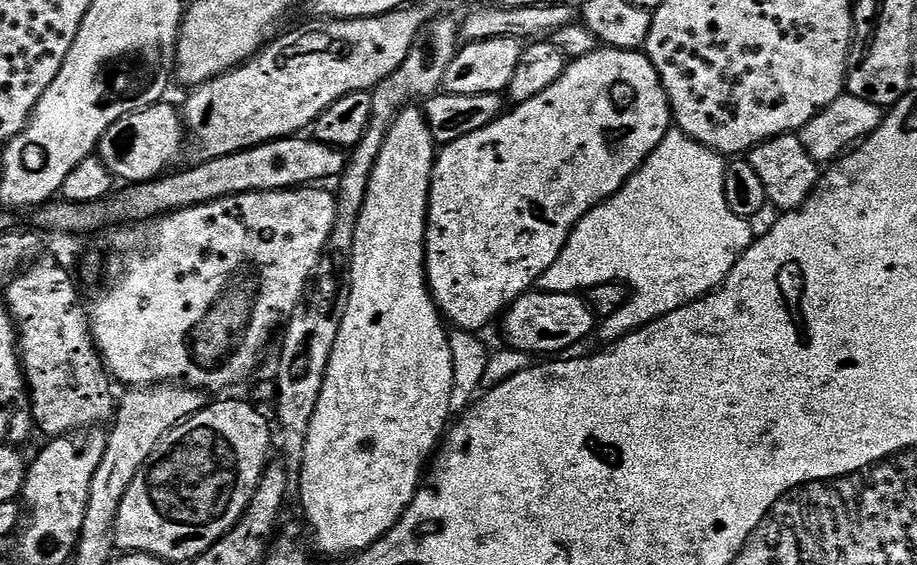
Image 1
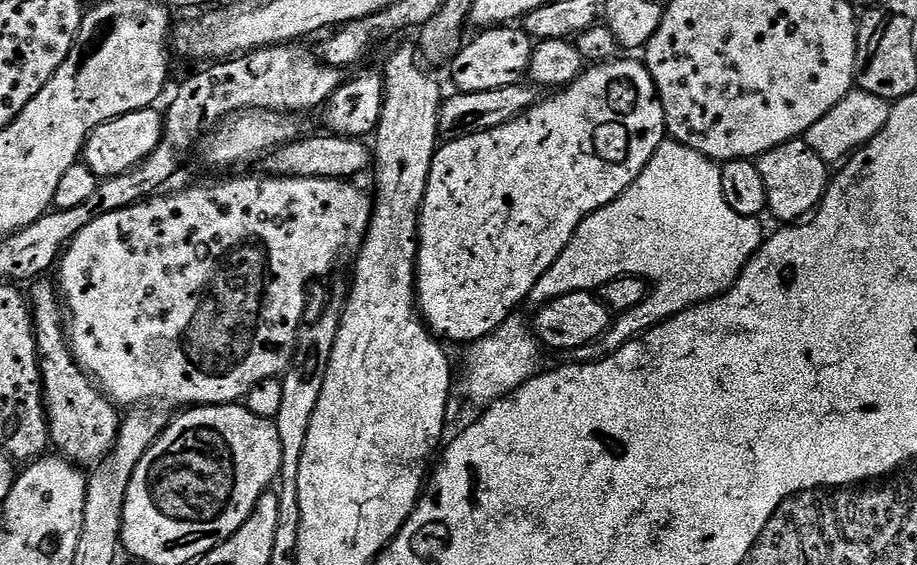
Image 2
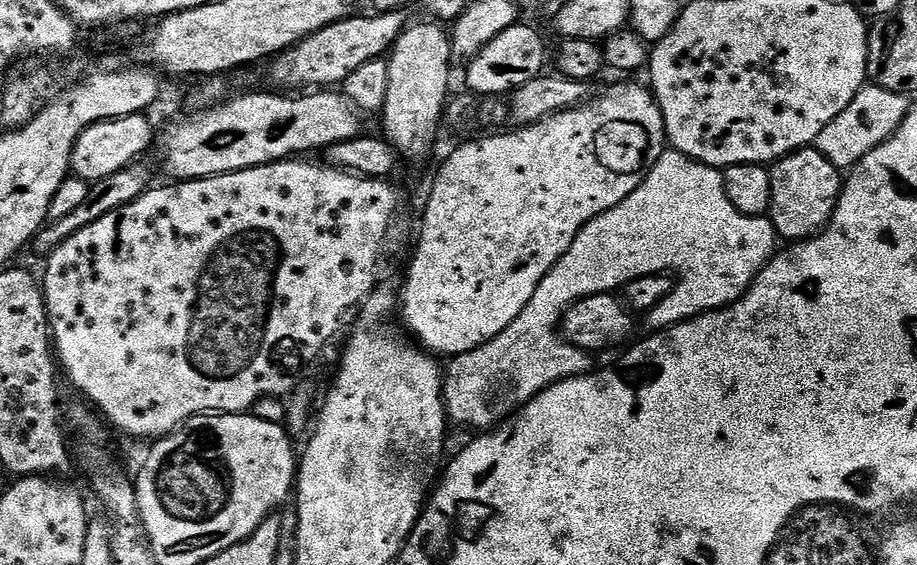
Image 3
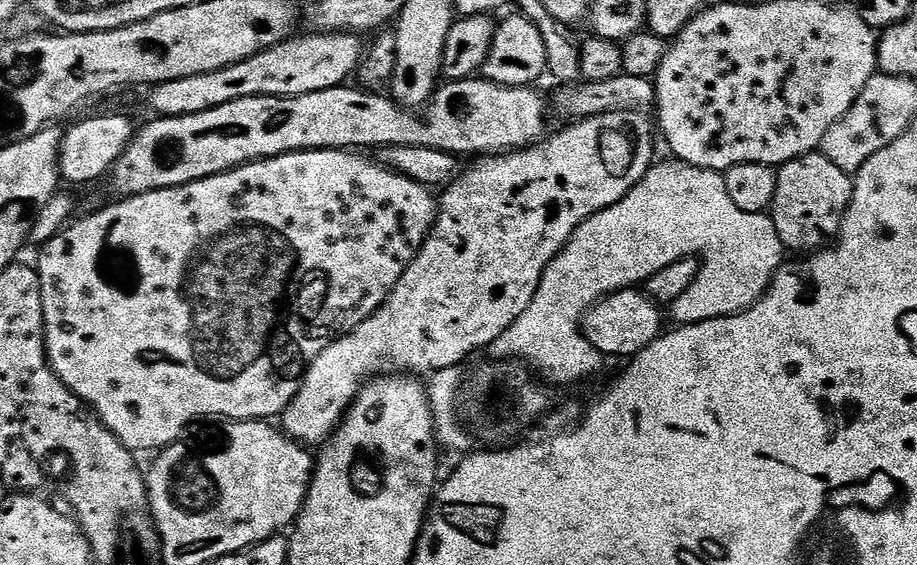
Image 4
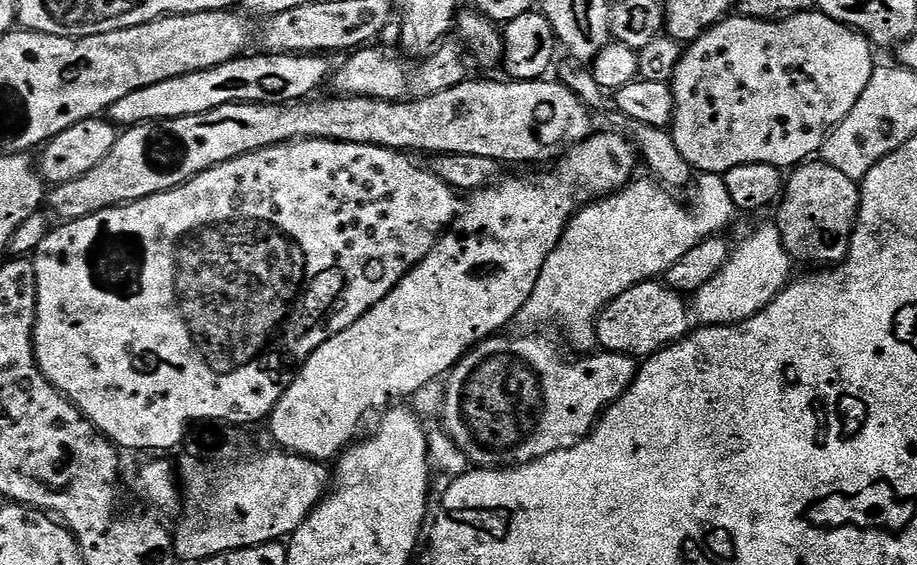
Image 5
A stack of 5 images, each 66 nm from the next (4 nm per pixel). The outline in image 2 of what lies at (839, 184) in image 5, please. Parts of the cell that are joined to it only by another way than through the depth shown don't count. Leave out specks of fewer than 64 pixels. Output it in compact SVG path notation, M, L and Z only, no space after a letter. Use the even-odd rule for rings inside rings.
M807 139L791 140L757 160L758 174L762 174L762 183L766 185L767 211L784 226L791 226L811 217L820 207L822 198L828 189L830 166L814 150L810 150Z

